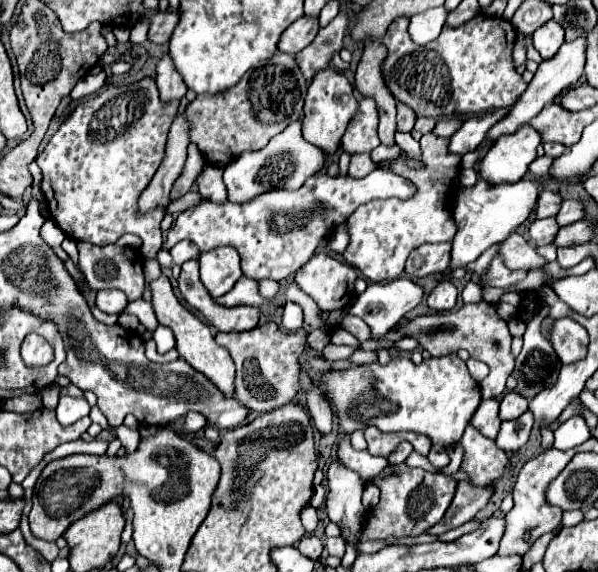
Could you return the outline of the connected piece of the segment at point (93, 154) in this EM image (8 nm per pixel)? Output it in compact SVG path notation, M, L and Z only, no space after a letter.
M144 77L136 83L122 87L108 85L104 91L78 103L72 113L68 113L46 149L36 157L36 163L44 175L44 203L50 211L50 217L68 237L94 245L110 245L124 233L134 233L146 243L146 257L156 255L156 251L162 247L160 221L164 217L164 211L152 211L150 215L138 217L136 199L144 191L146 183L150 183L164 159L166 135L176 115L176 109L178 103L164 105L158 99L156 81L152 77Z

